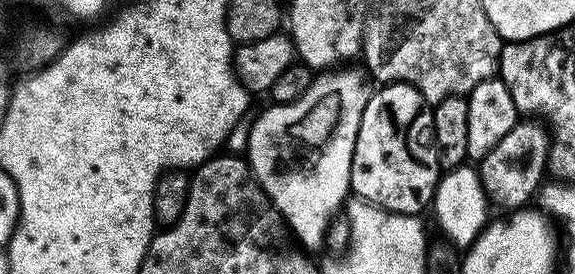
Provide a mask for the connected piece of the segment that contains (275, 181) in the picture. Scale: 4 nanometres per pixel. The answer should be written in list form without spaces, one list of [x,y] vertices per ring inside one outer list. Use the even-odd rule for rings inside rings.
[[[339,69],[312,78],[311,86],[305,94],[292,103],[271,105],[250,124],[245,158],[251,168],[255,182],[271,199],[271,204],[279,210],[292,236],[304,248],[324,246],[331,223],[340,214],[351,191],[351,162],[357,141],[357,129],[361,125],[361,113],[367,104],[369,87],[355,71]],[[332,99],[336,103],[335,115],[326,115]]]

